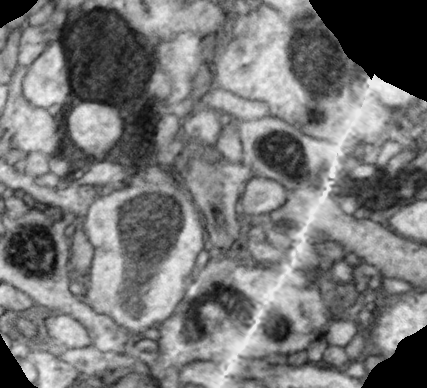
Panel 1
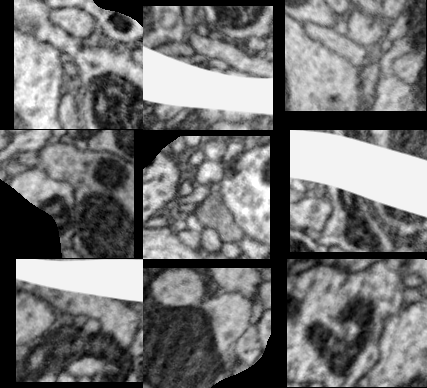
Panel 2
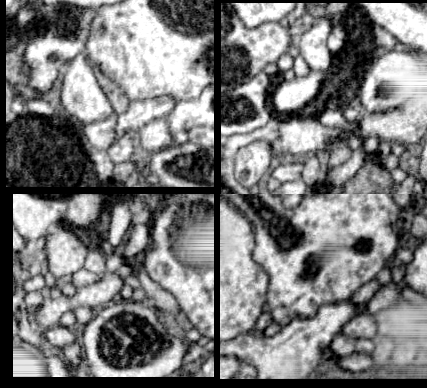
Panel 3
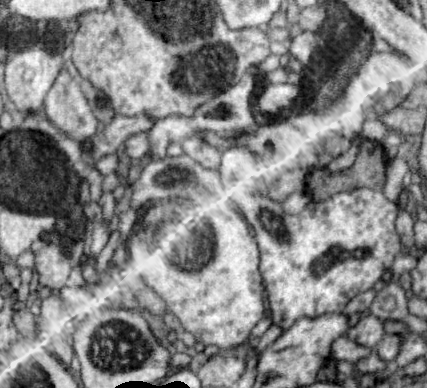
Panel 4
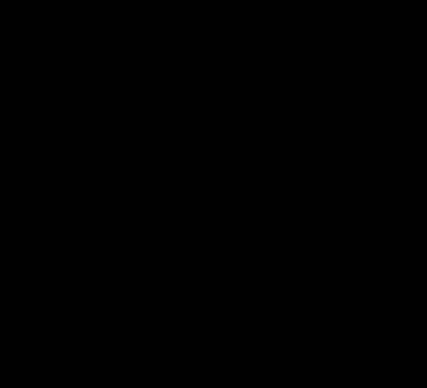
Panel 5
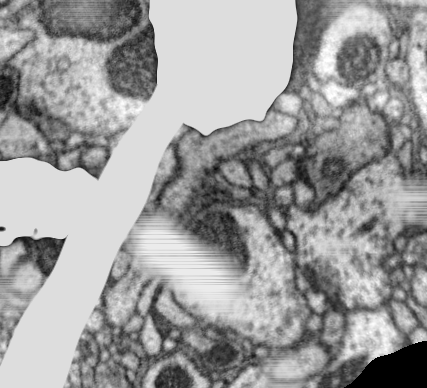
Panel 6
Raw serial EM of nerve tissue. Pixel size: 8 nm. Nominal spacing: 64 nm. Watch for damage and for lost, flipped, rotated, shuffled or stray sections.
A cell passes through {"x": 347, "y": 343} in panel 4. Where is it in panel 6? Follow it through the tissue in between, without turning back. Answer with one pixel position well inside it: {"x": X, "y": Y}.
{"x": 405, "y": 318}

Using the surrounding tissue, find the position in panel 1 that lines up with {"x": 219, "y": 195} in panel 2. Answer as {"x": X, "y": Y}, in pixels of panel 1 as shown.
{"x": 332, "y": 310}

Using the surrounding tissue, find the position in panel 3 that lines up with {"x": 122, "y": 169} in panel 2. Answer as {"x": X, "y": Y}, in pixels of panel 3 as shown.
{"x": 226, "y": 76}

